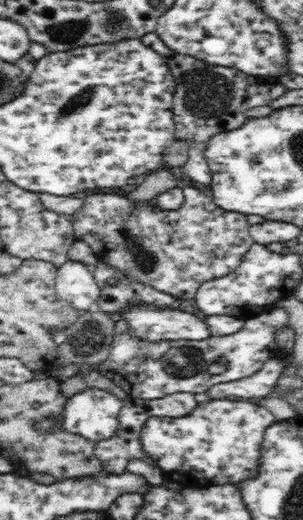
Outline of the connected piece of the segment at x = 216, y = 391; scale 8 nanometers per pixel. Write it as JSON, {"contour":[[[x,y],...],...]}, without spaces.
{"contour":[[[274,354],[274,358],[268,358],[262,368],[246,378],[225,382],[212,386],[207,394],[212,399],[226,399],[227,396],[239,396],[243,400],[248,398],[262,398],[274,394],[276,380],[280,378],[282,370],[286,370],[286,363],[282,356]]]}

